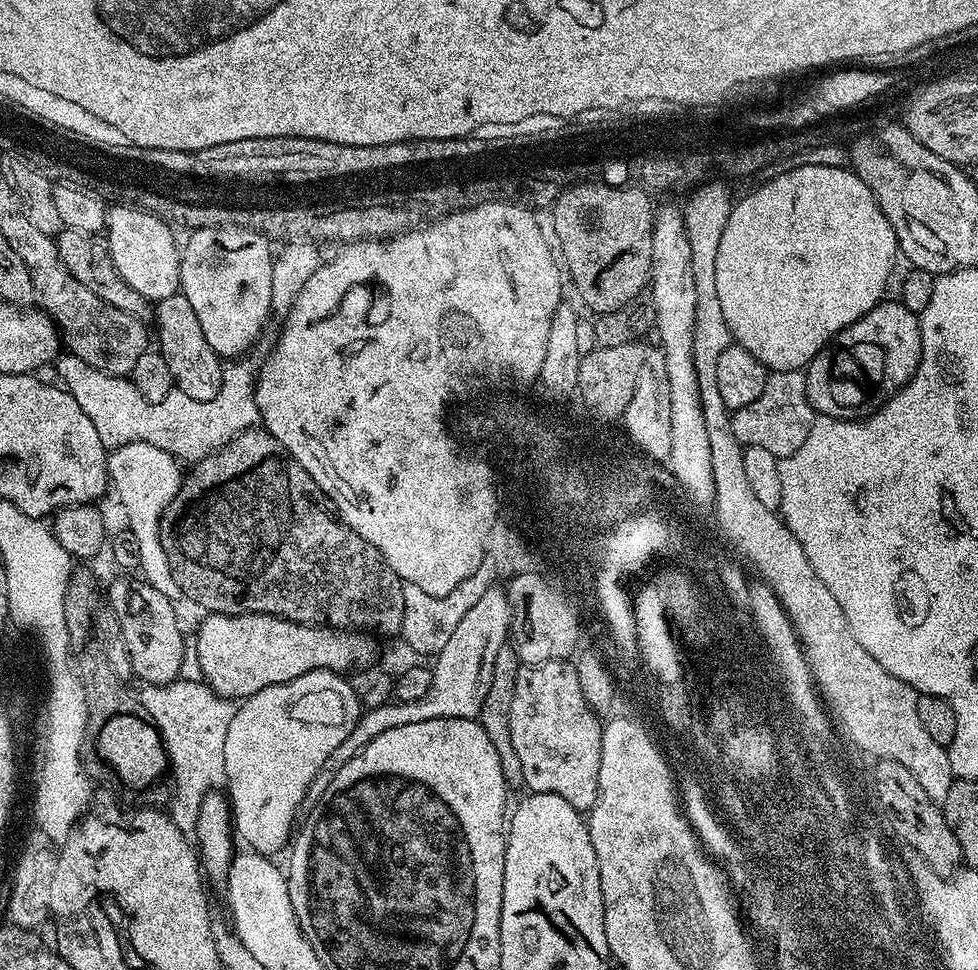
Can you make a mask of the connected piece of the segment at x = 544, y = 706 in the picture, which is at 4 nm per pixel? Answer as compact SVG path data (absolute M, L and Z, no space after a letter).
M551 660L520 667L518 682L514 682L514 703L510 706L510 740L514 742L514 751L522 765L524 788L529 793L558 794L558 798L566 798L582 814L591 810L598 794L602 720L584 700L575 663Z

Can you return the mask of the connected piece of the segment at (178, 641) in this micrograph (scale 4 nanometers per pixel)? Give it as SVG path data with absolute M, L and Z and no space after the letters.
M132 574L121 576L124 577L106 588L106 594L118 614L124 644L128 648L127 663L132 664L136 680L148 677L148 680L161 680L162 683L169 684L180 675L186 639L185 633L180 633L180 624L176 621L177 605L168 600L166 594L154 590L154 586L150 586L143 578Z

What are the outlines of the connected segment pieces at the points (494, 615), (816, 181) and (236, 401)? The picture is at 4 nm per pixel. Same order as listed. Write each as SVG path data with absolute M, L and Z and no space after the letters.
M496 586L486 589L474 604L472 602L467 607L462 621L458 622L457 629L434 658L431 667L431 686L427 688L426 694L422 698L414 699L413 702L402 703L394 700L365 709L354 730L326 758L326 761L322 762L318 774L314 774L314 782L310 782L308 792L304 795L304 804L311 806L320 801L322 794L326 794L326 786L334 782L342 766L386 730L417 722L434 721L438 718L477 719L486 700L486 694L489 693L490 682L493 680L493 662L498 656L498 651L507 645L506 638L511 620L514 620L514 608L505 589Z
M802 166L788 173L779 174L772 180L764 180L761 188L753 190L749 196L735 201L732 213L726 222L726 230L722 230L722 242L718 242L718 262L714 265L714 279L718 285L718 303L722 305L722 314L726 318L726 326L730 326L735 343L750 350L758 362L762 362L772 372L807 369L808 364L820 351L831 344L846 326L850 326L885 299L884 291L888 288L888 279L892 276L892 263L898 260L896 235L890 222L882 214L880 205L872 197L872 191L862 182L862 178L848 168L831 168L830 166Z
M61 354L54 361L54 369L60 377L59 383L86 410L90 422L94 422L94 430L98 430L98 438L102 438L105 449L113 450L126 446L132 442L148 442L152 446L164 450L180 462L195 462L205 460L212 452L216 452L222 446L226 446L237 434L246 431L248 428L255 428L261 423L258 402L256 401L256 374L257 365L240 364L244 362L232 362L225 367L224 384L220 393L206 402L198 402L198 398L190 398L187 394L173 390L162 398L162 402L150 402L138 394L138 390L131 382L131 379L123 376L111 376L102 370L94 370L88 362L82 362L82 358L71 354Z

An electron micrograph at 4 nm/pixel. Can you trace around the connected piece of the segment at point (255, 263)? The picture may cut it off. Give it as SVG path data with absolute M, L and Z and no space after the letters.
M218 225L217 228L197 228L188 241L183 241L180 253L180 292L194 306L198 323L210 350L221 358L240 358L255 342L272 312L270 302L271 250L269 240L254 228L236 228L234 225Z

